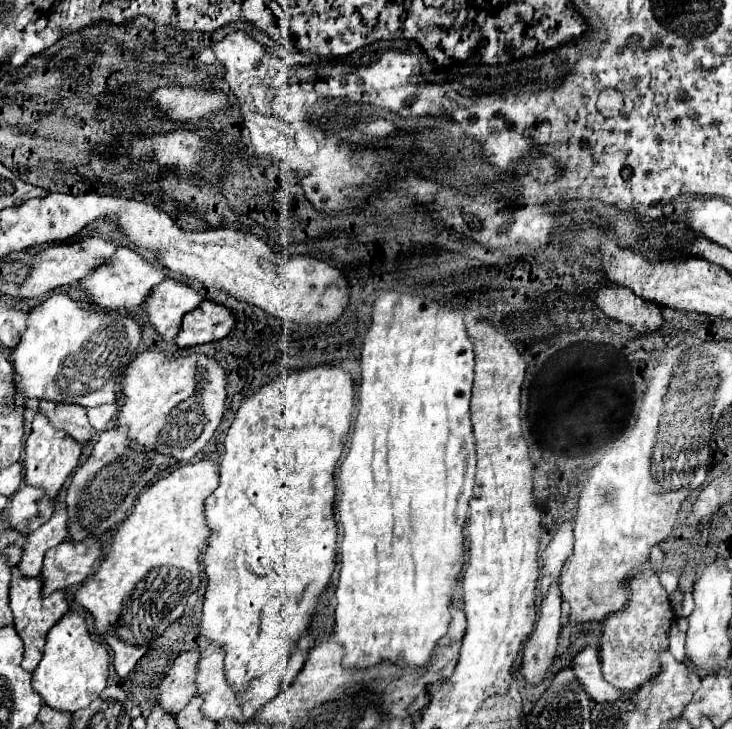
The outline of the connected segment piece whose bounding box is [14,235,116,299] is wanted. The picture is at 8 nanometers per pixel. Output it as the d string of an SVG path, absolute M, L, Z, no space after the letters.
M92 235L92 237L80 239L80 241L70 241L70 243L66 243L66 241L64 243L52 243L50 247L40 251L40 255L32 261L32 271L14 297L22 297L22 299L40 297L40 295L50 293L52 289L58 289L62 285L70 285L78 279L84 279L92 271L96 271L96 267L100 267L114 253L116 253L116 245L112 241L102 239L100 235Z

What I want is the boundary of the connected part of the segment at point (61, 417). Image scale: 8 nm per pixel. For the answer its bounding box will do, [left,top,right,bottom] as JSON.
[40,401,94,445]

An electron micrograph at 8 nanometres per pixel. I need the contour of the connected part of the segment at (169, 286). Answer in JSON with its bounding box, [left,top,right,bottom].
[144,277,206,341]

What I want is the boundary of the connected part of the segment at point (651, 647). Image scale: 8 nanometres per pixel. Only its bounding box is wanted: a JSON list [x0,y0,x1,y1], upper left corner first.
[600,569,674,691]

